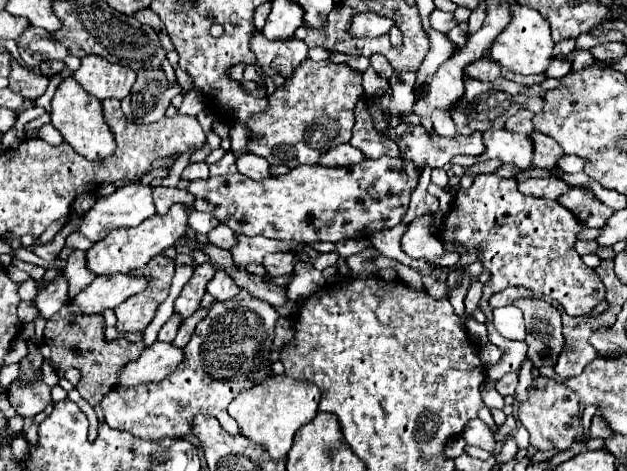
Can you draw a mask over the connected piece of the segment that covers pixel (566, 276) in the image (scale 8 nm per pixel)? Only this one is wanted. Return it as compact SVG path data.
M479 174L475 176L471 188L457 190L449 212L443 216L443 224L437 228L437 236L441 236L441 242L449 252L469 254L477 250L483 270L491 274L489 282L483 286L483 296L479 302L479 308L486 316L489 342L503 350L501 360L487 368L487 376L491 380L499 380L507 372L517 372L527 356L525 342L503 338L493 326L489 298L497 290L523 286L535 296L549 296L557 300L569 316L589 314L597 302L605 298L605 286L601 278L593 268L585 266L575 250L579 232L585 228L587 226L557 200L521 194L515 178Z

